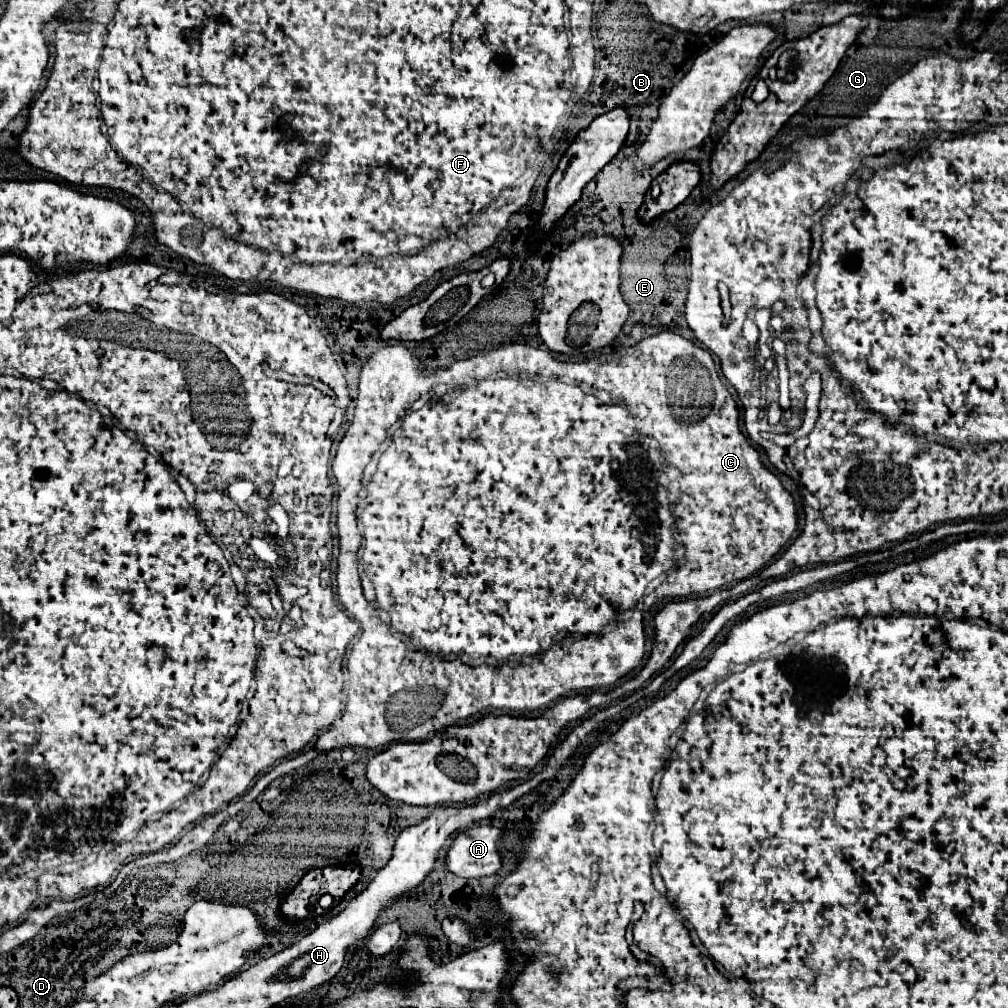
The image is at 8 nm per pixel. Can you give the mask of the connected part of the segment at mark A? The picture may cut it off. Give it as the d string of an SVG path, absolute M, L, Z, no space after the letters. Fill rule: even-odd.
M473 826L461 832L447 850L447 870L461 878L491 876L501 868L501 830L493 826Z

